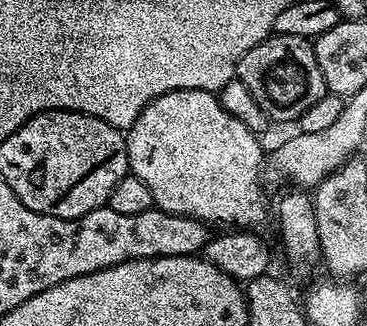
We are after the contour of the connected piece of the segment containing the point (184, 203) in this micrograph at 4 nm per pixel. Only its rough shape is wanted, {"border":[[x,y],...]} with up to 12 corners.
{"border":[[178,89],[126,130],[162,213],[267,217],[265,149],[218,96]]}

